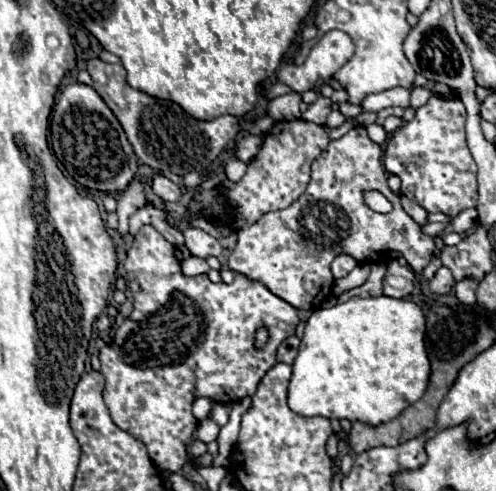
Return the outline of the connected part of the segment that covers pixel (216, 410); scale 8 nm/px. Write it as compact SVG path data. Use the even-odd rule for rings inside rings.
M216 404L214 408L212 408L212 420L218 424L218 426L224 426L226 422L228 422L228 414L230 414L230 408L232 408L232 404Z

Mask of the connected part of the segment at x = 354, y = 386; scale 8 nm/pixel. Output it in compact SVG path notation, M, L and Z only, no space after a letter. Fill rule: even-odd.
M356 296L344 304L314 310L306 322L298 356L292 364L292 378L288 384L290 410L306 418L324 416L350 422L358 420L368 426L394 420L404 408L414 404L428 386L430 362L424 348L424 324L420 306L410 300L396 300L390 296Z

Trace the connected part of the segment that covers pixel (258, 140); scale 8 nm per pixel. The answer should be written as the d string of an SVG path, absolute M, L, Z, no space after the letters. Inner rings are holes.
M246 136L238 142L234 156L240 158L242 162L250 162L256 156L260 144L262 144L262 136Z

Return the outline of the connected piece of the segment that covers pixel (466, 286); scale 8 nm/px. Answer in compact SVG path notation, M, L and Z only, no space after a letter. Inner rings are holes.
M466 278L466 280L460 280L460 282L456 282L456 286L454 286L454 294L456 294L456 298L462 302L462 304L466 304L466 306L474 306L476 304L476 282L474 280L470 280L470 278Z

